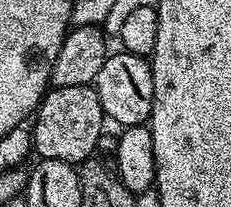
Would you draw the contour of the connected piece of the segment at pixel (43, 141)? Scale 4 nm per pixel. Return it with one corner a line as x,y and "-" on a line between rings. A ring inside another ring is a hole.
93,85
47,89
41,104
33,115
32,150
38,158
64,160
81,164
98,149
98,141
104,133
104,115
100,108
100,96
96,96

